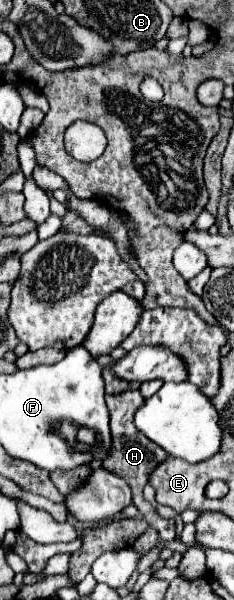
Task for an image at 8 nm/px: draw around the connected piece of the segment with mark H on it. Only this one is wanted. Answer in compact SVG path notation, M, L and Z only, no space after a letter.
M128 390L128 392L122 392L122 394L114 394L114 396L108 394L106 396L106 404L108 404L108 410L110 410L112 448L110 448L110 452L108 452L108 456L106 456L106 460L102 464L104 464L104 468L108 468L110 472L116 472L118 476L122 476L130 484L130 488L132 488L132 502L140 510L142 518L150 526L154 526L158 530L160 540L170 542L170 540L174 540L174 520L164 520L156 512L156 508L142 494L144 486L150 480L150 472L154 468L158 468L158 464L162 464L162 460L168 458L168 454L158 444L154 444L152 440L148 440L146 436L142 436L142 432L138 432L138 428L134 426L134 412L144 404L144 398L142 398L142 394L138 390Z

